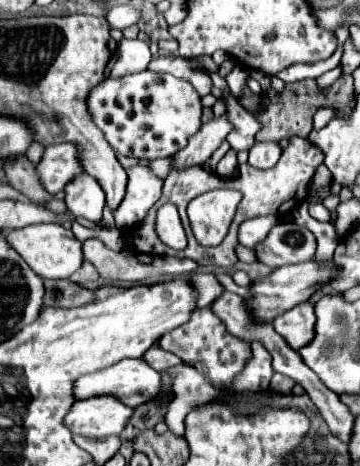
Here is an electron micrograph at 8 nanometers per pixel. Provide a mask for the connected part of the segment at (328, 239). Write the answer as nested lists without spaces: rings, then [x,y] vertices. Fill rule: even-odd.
[[[300,203],[296,207],[296,211],[292,211],[292,215],[300,217],[300,223],[304,223],[316,237],[318,241],[318,251],[316,251],[316,257],[318,259],[332,259],[332,253],[336,249],[336,243],[338,243],[338,237],[334,233],[334,227],[330,223],[320,223],[316,219],[312,219],[308,215],[308,203]]]

